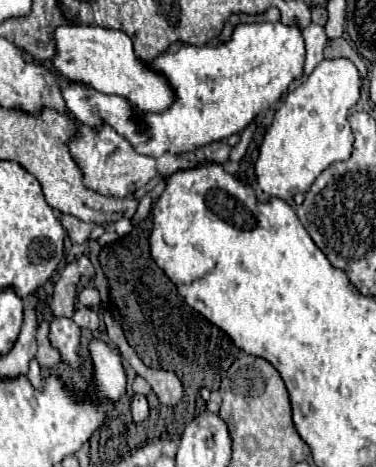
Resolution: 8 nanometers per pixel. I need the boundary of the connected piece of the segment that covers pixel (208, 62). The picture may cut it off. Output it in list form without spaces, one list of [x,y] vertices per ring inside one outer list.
[[[239,23],[227,43],[205,47],[181,45],[149,61],[149,67],[161,73],[175,93],[175,101],[161,113],[139,111],[127,99],[103,95],[81,81],[63,83],[61,95],[69,115],[77,123],[89,125],[95,131],[109,125],[125,137],[137,153],[159,157],[167,151],[195,151],[227,139],[233,133],[241,133],[255,117],[273,109],[283,99],[291,83],[301,79],[303,65],[305,39],[299,23]]]

